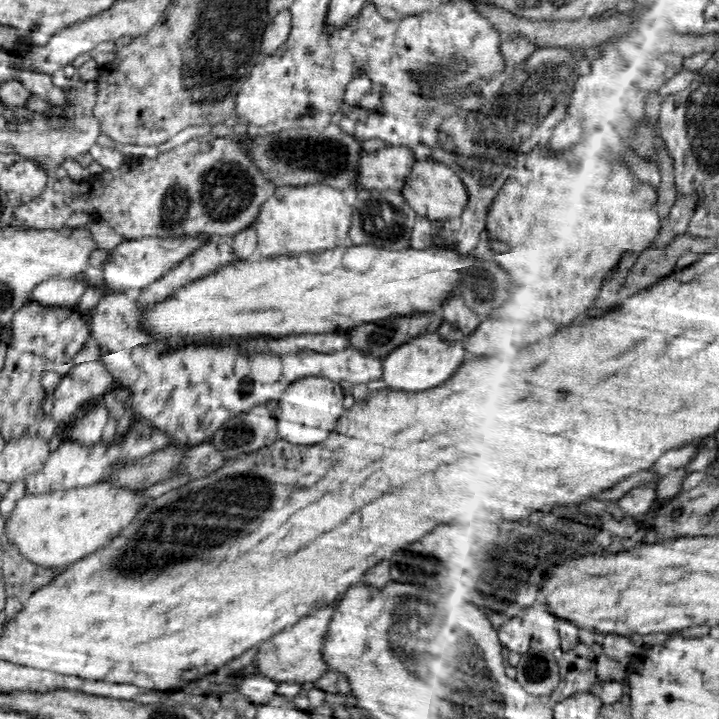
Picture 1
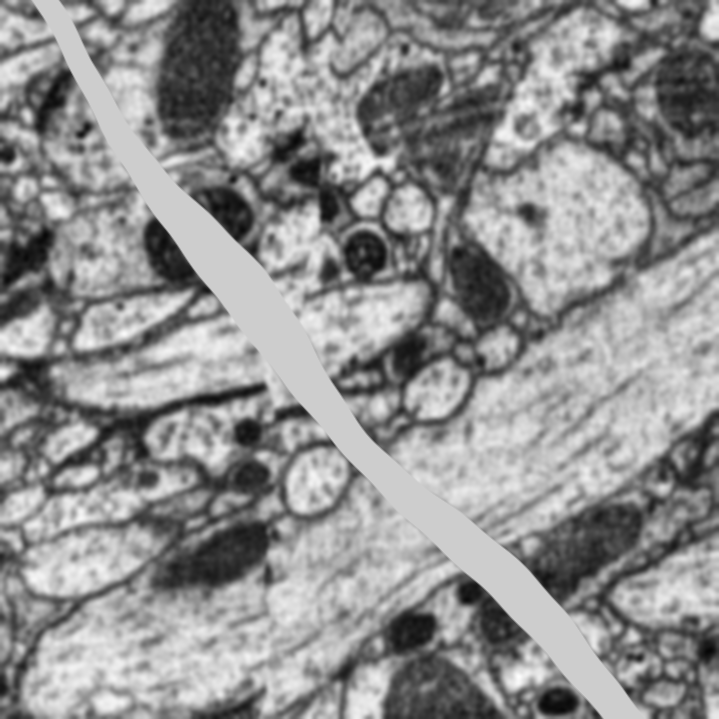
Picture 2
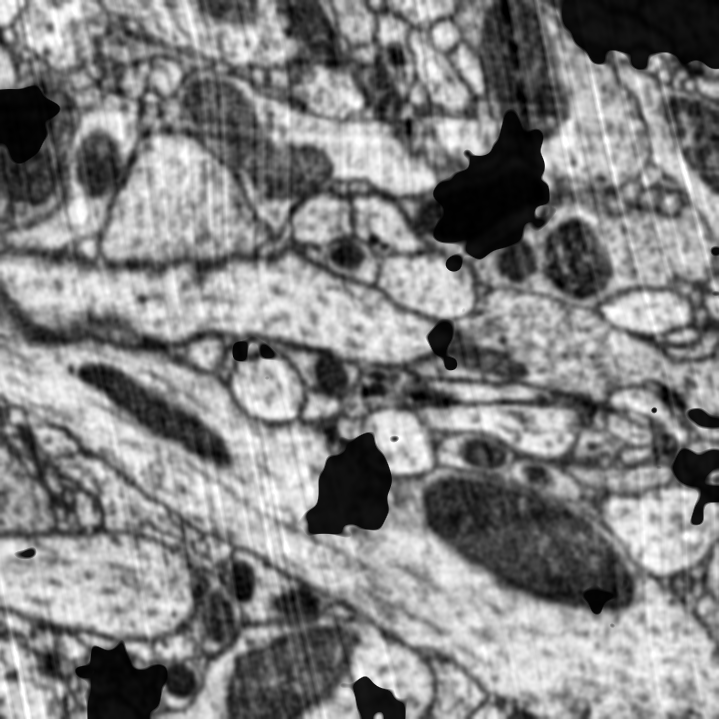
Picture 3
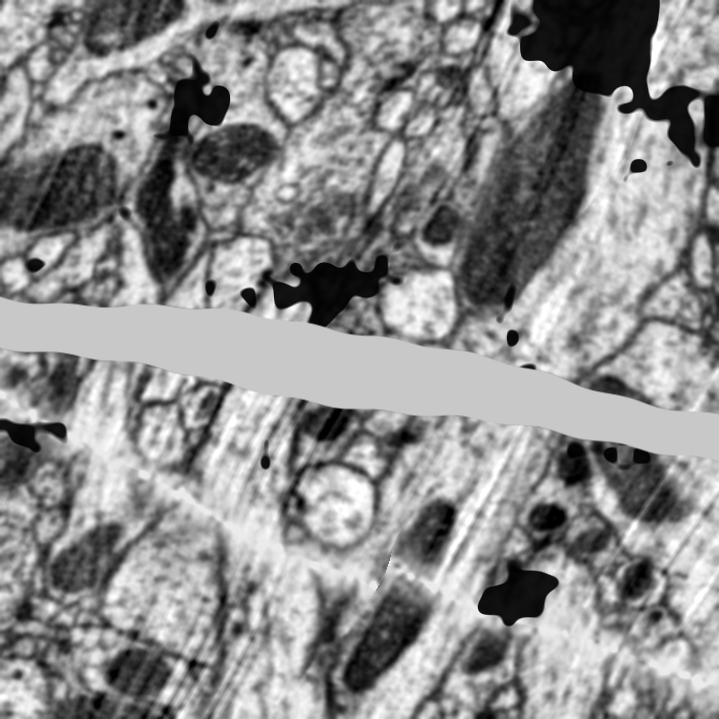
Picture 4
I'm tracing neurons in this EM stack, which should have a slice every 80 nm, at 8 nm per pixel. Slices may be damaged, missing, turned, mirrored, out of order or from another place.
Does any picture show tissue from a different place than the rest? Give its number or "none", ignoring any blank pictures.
none

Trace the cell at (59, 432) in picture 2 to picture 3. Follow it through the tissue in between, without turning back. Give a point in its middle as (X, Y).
(637, 399)

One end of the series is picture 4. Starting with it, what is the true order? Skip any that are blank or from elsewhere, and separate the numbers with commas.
4, 3, 1, 2

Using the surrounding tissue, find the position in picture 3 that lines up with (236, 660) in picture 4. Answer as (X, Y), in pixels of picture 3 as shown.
(116, 270)

